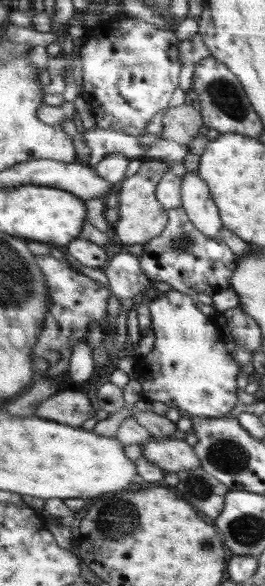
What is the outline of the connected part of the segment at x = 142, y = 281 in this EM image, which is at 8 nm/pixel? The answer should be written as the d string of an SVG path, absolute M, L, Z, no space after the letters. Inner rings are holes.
M129 251L117 253L103 269L109 280L109 290L120 300L134 298L154 283L143 273L139 258Z

